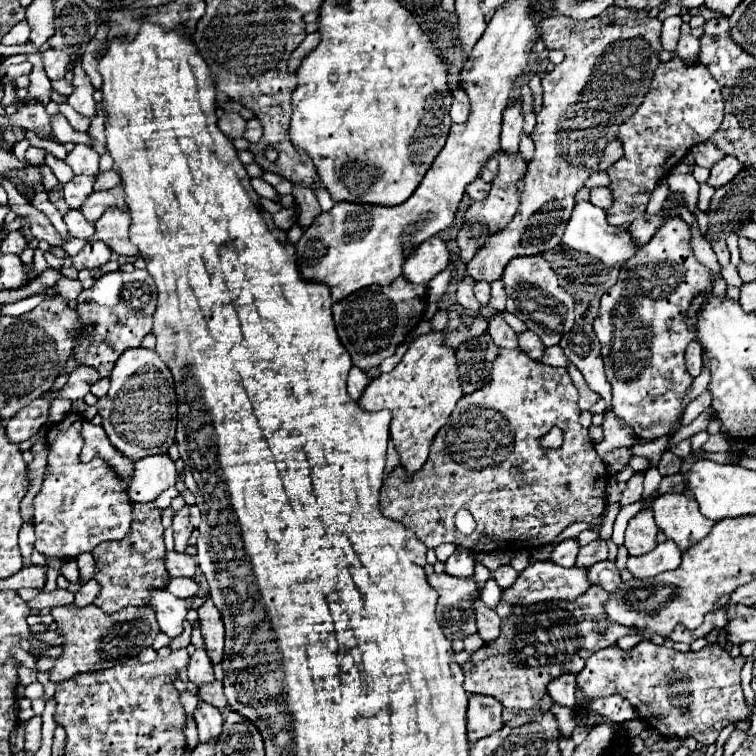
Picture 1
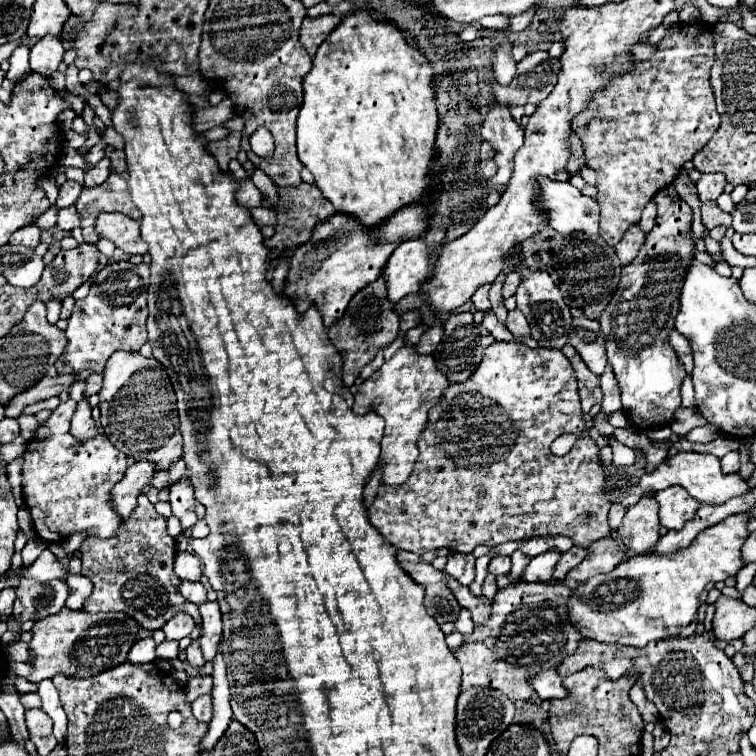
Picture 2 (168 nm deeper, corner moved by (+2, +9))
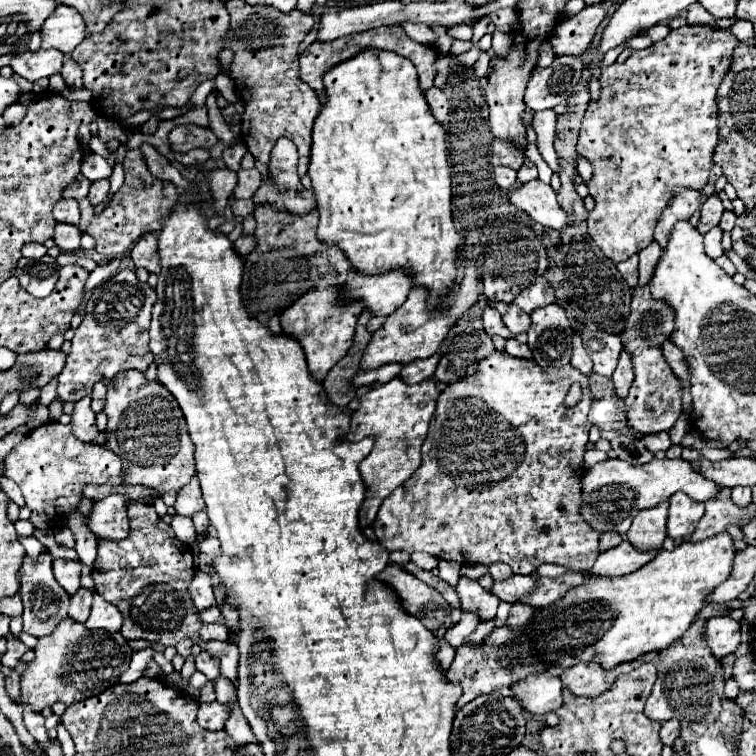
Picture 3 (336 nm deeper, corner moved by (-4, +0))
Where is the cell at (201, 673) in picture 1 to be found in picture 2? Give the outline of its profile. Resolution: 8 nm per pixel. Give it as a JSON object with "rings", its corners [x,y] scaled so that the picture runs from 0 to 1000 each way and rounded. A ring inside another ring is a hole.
{"rings":[[[254,847],[254,852],[246,857],[246,868],[249,868],[249,876],[259,884],[270,881],[270,870],[267,870],[267,860],[265,860],[265,852],[262,847]]]}

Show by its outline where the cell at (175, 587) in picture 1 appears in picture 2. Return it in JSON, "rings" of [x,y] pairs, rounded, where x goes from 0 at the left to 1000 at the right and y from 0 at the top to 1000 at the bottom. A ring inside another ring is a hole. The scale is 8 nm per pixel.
{"rings":[[[241,770],[238,772],[238,786],[249,796],[254,796],[259,802],[265,802],[265,799],[272,796],[272,778],[267,775],[267,770]]]}

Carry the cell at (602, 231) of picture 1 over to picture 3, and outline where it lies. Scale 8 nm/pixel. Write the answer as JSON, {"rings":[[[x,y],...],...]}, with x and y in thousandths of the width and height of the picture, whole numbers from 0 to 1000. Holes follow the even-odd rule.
{"rings":[[[704,237],[693,247],[680,250],[672,255],[672,263],[706,295],[714,295],[725,303],[749,306],[757,298],[754,282],[749,282],[735,266],[735,253],[714,237]]]}

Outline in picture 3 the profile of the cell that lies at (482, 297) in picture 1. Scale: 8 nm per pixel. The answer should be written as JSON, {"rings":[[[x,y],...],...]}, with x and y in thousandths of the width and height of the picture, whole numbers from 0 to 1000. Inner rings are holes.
{"rings":[[[643,403],[640,411],[638,411],[638,427],[640,427],[640,435],[643,435],[646,443],[661,443],[667,448],[669,446],[683,446],[685,451],[696,451],[693,440],[690,443],[677,443],[672,438],[672,433],[664,427],[664,417],[653,406],[648,406],[648,403]]]}

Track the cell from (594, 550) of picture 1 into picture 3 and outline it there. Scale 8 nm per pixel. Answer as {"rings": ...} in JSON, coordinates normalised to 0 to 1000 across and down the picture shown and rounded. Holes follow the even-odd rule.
{"rings":[[[751,755],[735,766],[728,766],[728,763],[714,763],[712,766],[712,776],[706,784],[696,787],[690,792],[690,798],[698,798],[701,803],[706,800],[706,806],[712,803],[722,803],[738,792],[743,792],[743,787],[749,787],[749,782],[765,776],[772,771],[772,758],[767,755]]]}

